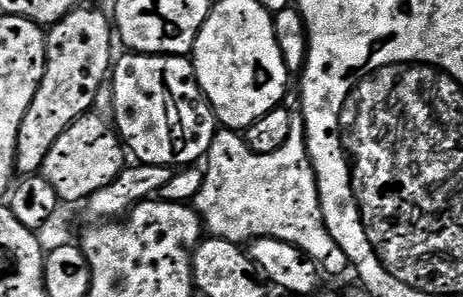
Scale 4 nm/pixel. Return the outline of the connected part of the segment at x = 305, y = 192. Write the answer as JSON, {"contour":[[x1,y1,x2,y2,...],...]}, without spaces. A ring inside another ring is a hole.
{"contour":[[291,110,291,137,275,153,255,153,238,132,218,130,203,160,203,170,203,185,191,206,212,238,240,245,255,239,278,239,295,245,315,260,326,276,350,270,347,253,339,249,335,237,325,227,317,174,313,172,305,139,305,117,300,110]]}

